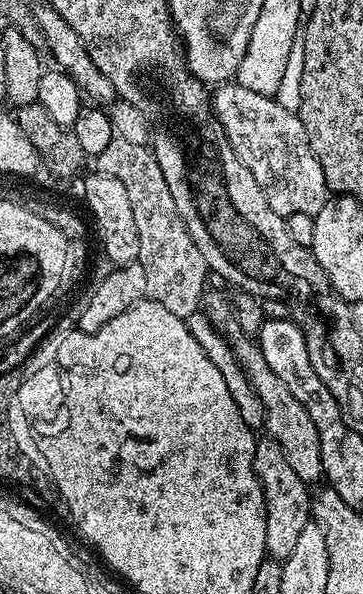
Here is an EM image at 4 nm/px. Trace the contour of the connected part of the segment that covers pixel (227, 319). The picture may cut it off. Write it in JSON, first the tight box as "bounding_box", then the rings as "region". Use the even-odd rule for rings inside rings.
{"bounding_box":[202,289,324,483],"region":[[[210,289],[203,294],[202,312],[230,343],[242,371],[246,371],[246,377],[250,379],[258,399],[262,399],[264,429],[267,436],[278,439],[278,444],[282,447],[290,468],[297,473],[298,479],[309,483],[315,483],[316,480],[319,482],[324,476],[324,468],[322,467],[322,443],[318,427],[314,427],[310,415],[306,415],[306,407],[302,407],[302,403],[298,403],[298,398],[288,390],[286,383],[282,383],[282,379],[278,379],[278,375],[274,375],[270,363],[266,363],[266,355],[262,355],[259,340],[243,333],[238,319],[233,316],[233,302],[230,300],[229,294],[224,294],[220,289]]]}

